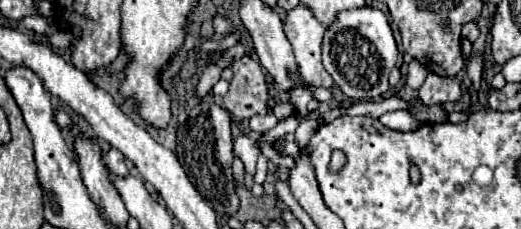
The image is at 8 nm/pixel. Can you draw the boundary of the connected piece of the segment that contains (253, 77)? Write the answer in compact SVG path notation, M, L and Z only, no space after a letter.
M243 56L241 60L235 60L231 70L233 70L233 80L229 82L229 92L223 98L225 110L239 120L257 114L261 116L271 114L269 86L265 80L267 76L263 74L259 62L251 60L249 56Z

